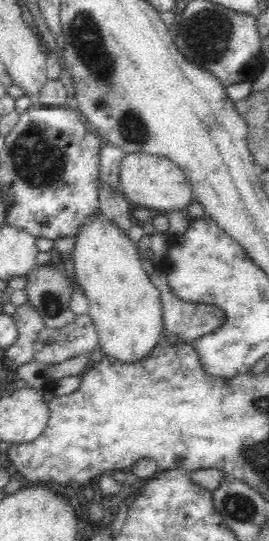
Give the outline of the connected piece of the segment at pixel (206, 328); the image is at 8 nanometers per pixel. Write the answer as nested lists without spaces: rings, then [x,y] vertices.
[[[150,267],[150,280],[159,290],[161,310],[163,310],[163,331],[159,343],[165,345],[193,343],[197,338],[217,330],[225,321],[225,312],[214,305],[198,304],[179,299],[170,288],[166,273],[161,269]]]

